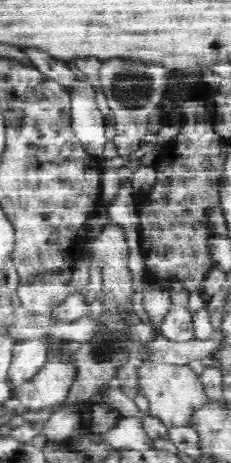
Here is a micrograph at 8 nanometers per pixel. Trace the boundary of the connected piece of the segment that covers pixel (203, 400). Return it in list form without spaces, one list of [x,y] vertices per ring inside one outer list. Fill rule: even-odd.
[[[162,361],[142,363],[139,368],[141,393],[150,402],[150,416],[160,418],[167,426],[190,426],[196,428],[194,416],[209,404],[210,396],[204,384],[189,365],[176,365]]]

